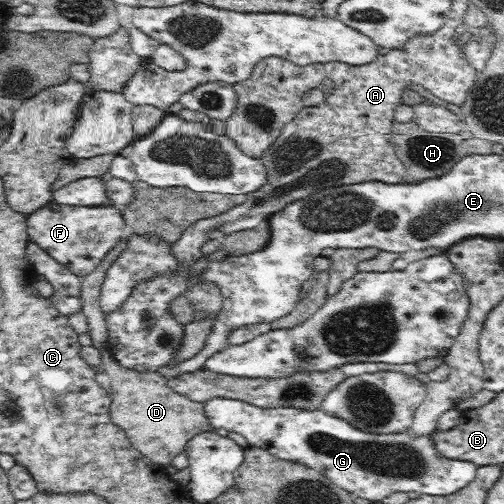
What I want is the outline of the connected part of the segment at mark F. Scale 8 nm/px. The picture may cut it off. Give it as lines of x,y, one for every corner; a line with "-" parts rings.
51,201
43,208
27,216
29,241
48,253
56,262
83,277
90,274
108,253
123,239
124,217
111,206
74,207
57,205

